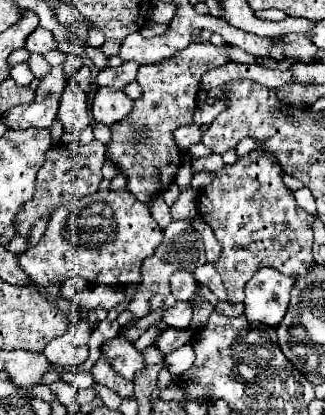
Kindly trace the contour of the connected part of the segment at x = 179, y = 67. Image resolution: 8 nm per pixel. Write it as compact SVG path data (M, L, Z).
M192 41L175 58L159 66L139 66L137 82L143 86L143 96L133 102L127 122L111 126L111 144L107 146L107 160L111 160L121 174L127 176L127 188L143 202L149 204L153 194L163 192L181 166L181 152L171 138L171 132L183 124L193 122L197 106L197 92L203 72L225 64L227 50L213 44Z

